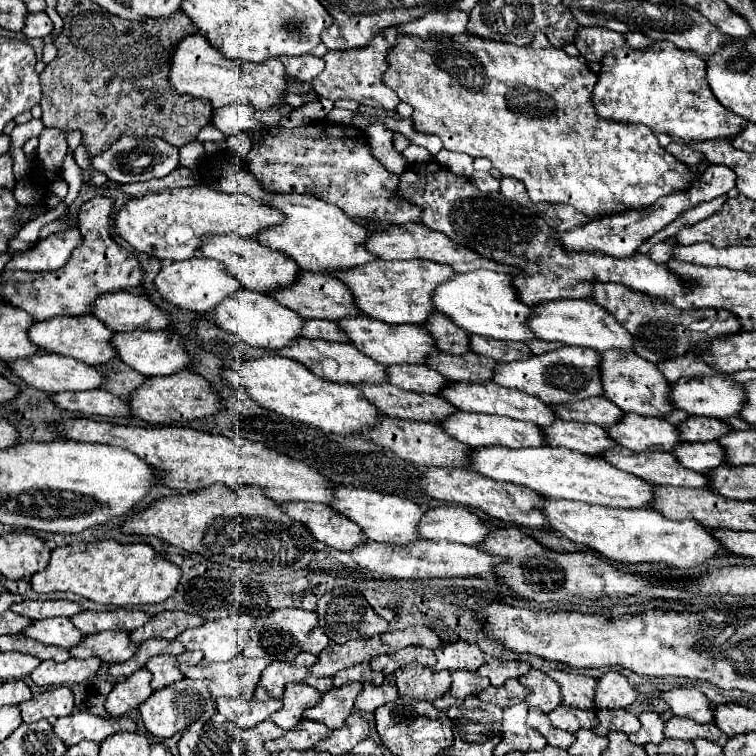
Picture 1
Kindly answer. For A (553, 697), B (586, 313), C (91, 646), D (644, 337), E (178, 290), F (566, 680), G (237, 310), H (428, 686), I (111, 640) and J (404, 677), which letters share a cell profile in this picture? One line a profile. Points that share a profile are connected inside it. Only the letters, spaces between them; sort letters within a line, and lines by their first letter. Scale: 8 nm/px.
A
B
C I
D
E
F
G
H J

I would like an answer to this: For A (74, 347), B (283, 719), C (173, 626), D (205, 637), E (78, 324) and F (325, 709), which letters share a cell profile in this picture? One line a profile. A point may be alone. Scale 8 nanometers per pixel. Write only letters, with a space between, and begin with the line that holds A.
A E
B
C
D
F

